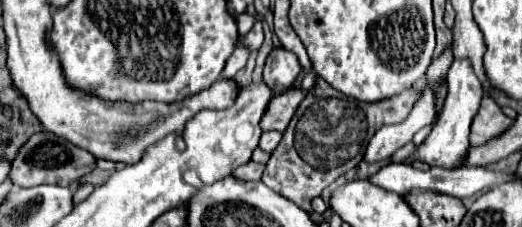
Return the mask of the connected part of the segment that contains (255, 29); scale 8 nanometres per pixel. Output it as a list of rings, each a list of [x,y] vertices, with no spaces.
[[[256,20],[256,22],[254,22],[254,26],[252,26],[252,30],[250,30],[246,36],[242,36],[242,42],[244,42],[250,50],[258,50],[258,48],[262,46],[262,40],[264,40],[262,22],[260,22],[260,20]]]

